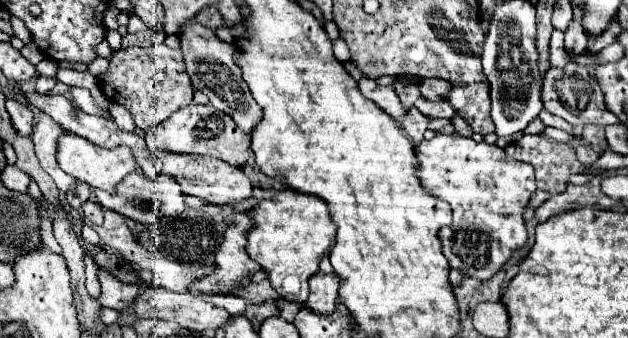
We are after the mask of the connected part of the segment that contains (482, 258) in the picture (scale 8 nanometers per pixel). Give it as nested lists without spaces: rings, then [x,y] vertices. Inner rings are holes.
[[[438,134],[416,148],[418,176],[424,190],[446,200],[452,208],[452,224],[440,230],[442,252],[450,266],[478,280],[492,278],[512,252],[526,244],[522,210],[536,190],[534,168],[516,162],[498,146],[474,142],[458,134]]]

